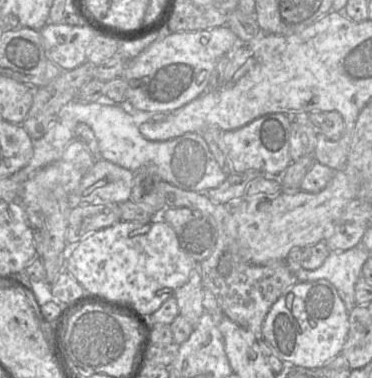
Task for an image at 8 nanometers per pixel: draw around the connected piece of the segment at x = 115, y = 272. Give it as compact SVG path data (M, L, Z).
M120 221L84 237L66 261L66 271L84 287L85 292L127 302L137 313L150 316L188 282L196 265L182 250L175 231L166 222Z

